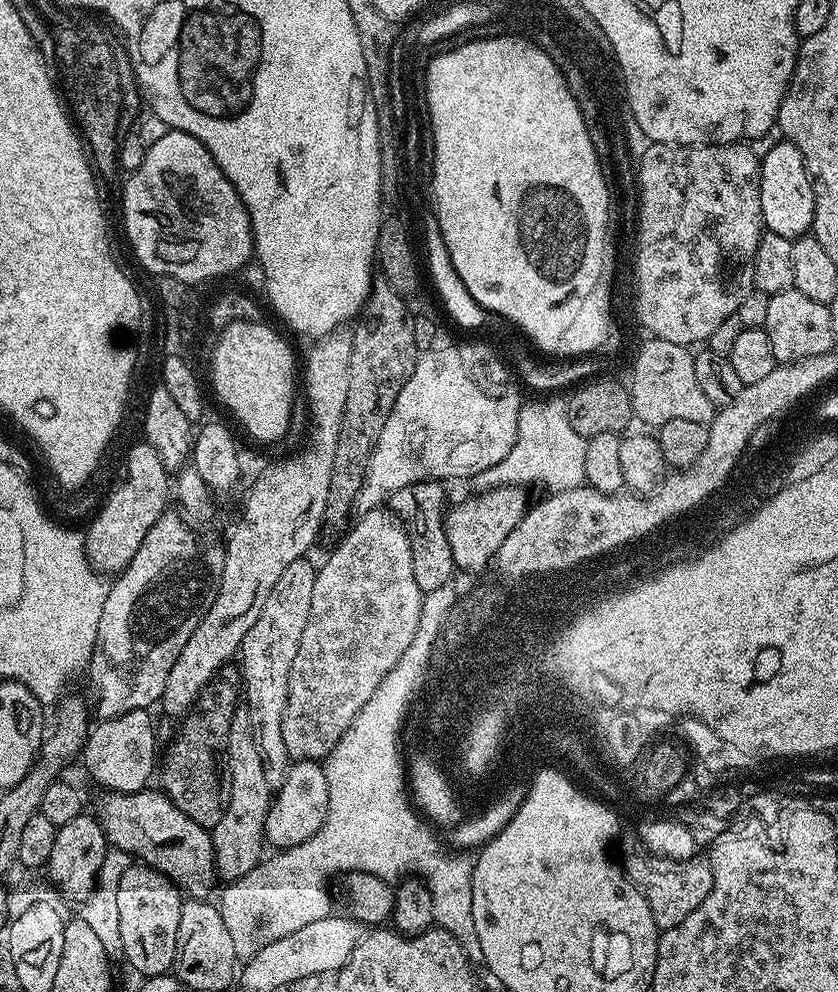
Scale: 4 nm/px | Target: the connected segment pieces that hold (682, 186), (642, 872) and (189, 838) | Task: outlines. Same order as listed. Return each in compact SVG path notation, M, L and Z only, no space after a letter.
M747 143L734 144L697 144L685 146L683 144L653 144L640 156L638 164L638 191L640 208L643 211L643 227L641 228L640 263L639 263L639 313L643 323L650 326L648 332L657 340L674 342L685 346L693 346L699 342L706 342L710 334L714 334L716 327L726 318L736 315L738 306L742 306L742 298L754 291L754 254L758 250L758 242L765 231L762 218L762 198L760 197L760 162L761 157Z
M632 852L622 860L628 879L646 898L657 929L678 926L678 922L682 922L682 918L687 918L693 910L698 910L698 906L702 906L702 901L706 899L706 894L710 894L714 886L711 862L707 858L676 861L640 852Z
M163 791L108 792L100 804L98 819L104 836L115 851L127 852L129 857L141 856L143 863L169 876L176 887L192 898L211 897L212 883L218 877L212 849L212 834L194 818L182 814L178 806Z

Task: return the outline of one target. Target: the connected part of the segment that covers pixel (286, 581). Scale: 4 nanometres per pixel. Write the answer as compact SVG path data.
M308 558L295 560L294 562L290 562L290 566L286 566L286 570L282 570L282 575L278 578L277 585L274 586L274 590L270 590L270 598L266 598L266 606L262 606L262 614L258 614L258 622L254 622L254 626L250 626L246 638L240 643L238 649L238 660L244 663L242 696L246 701L248 717L252 719L252 725L254 726L254 738L258 742L258 754L262 754L262 762L266 770L266 782L273 790L278 790L282 786L282 782L288 773L288 765L290 763L290 757L286 750L286 742L282 742L282 718L284 717L284 711L288 705L288 687L290 686L290 670L294 666L294 654L298 654L298 642L302 642L302 634L306 631L306 622L310 618L310 597L314 594L314 582L316 581L316 573L318 571L317 565L315 563L312 565L310 561L311 559Z

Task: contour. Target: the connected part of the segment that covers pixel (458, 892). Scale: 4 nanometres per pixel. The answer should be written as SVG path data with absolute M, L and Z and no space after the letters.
M452 582L446 586L438 586L438 590L424 593L418 630L410 640L410 646L398 660L398 666L394 666L394 670L390 670L390 674L382 678L370 702L366 702L366 706L358 710L354 722L346 730L346 734L342 734L338 746L323 761L326 786L330 786L330 806L326 822L318 830L318 834L298 846L277 851L273 860L261 859L258 867L250 870L250 874L231 881L225 887L228 889L221 894L220 900L218 899L218 907L222 922L226 922L226 930L230 930L237 961L247 962L256 952L276 939L286 938L288 934L293 934L310 922L333 915L328 883L331 882L332 876L339 877L349 872L365 872L389 882L399 881L409 874L419 874L430 890L435 923L456 937L464 945L469 957L479 958L482 954L482 946L478 946L478 930L474 930L474 909L471 907L473 857L468 854L455 856L456 852L452 850L440 853L440 844L436 841L437 833L425 823L421 813L414 807L406 787L406 769L401 766L400 760L396 760L396 728L400 728L404 704L408 704L408 696L412 696L412 688L416 688L416 680L420 680L420 672L424 672L424 660L428 660L428 648L432 648L436 624L444 620L444 612L448 612L448 607L455 606L457 599L458 591L456 592L455 583Z

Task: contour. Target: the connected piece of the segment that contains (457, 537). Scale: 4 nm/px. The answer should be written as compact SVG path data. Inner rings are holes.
M520 486L489 488L476 494L480 496L472 496L447 509L444 518L446 540L450 542L450 554L461 573L480 572L488 563L493 563L502 542L512 530L520 526L530 507L524 492L525 489Z

